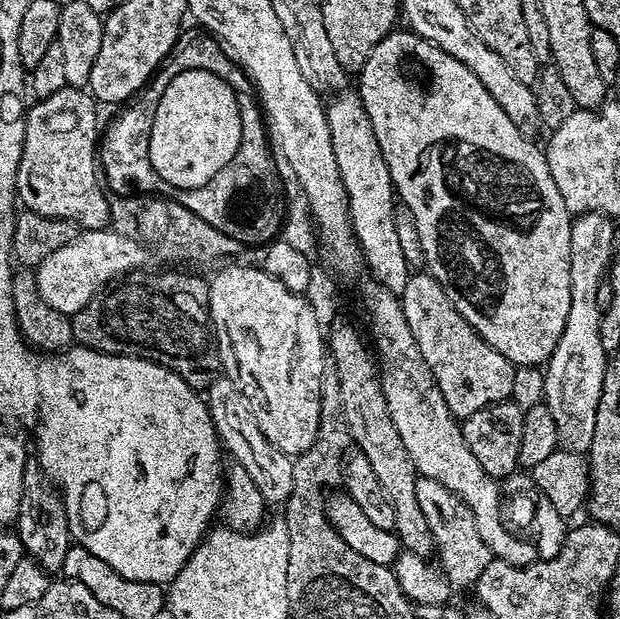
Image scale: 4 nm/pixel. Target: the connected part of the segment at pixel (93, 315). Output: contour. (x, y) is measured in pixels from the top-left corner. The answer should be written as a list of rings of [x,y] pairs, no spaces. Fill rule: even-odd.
[[[131,270],[107,284],[90,299],[84,310],[72,317],[71,334],[83,348],[136,354],[189,381],[193,381],[194,376],[213,377],[219,371],[217,368],[222,364],[222,356],[214,337],[216,325],[210,318],[207,288],[205,279],[185,276],[182,272]]]

